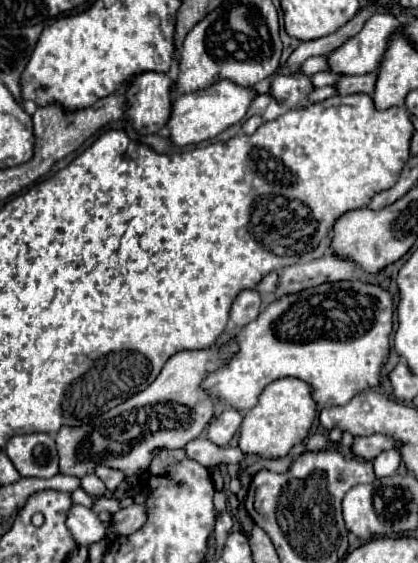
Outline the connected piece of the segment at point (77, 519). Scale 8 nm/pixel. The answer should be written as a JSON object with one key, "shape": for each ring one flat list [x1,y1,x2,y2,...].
{"shape":[[78,504,68,512,66,526,78,546,90,546,94,542,100,542,106,536,106,528,98,520,98,514]]}

